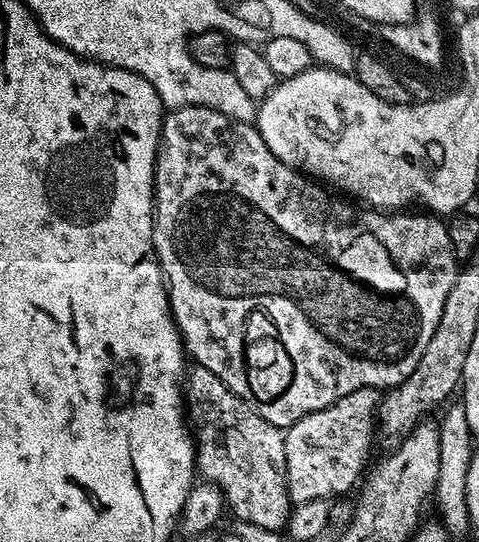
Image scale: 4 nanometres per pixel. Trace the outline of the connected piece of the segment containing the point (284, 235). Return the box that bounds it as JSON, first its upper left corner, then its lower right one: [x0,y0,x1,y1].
[154,106,460,430]

